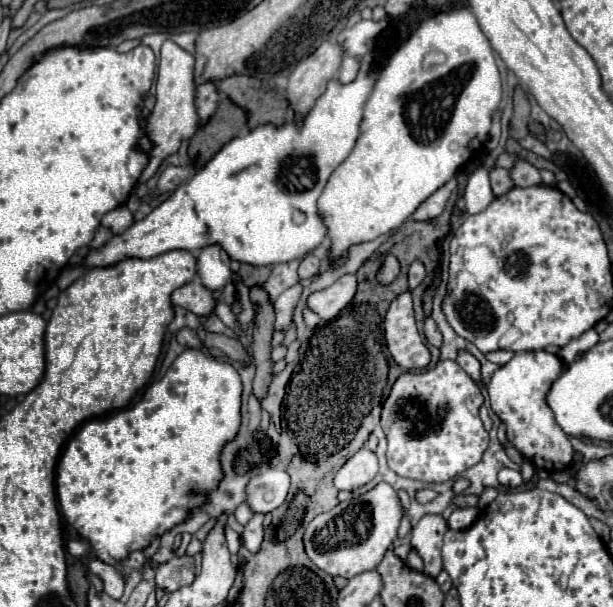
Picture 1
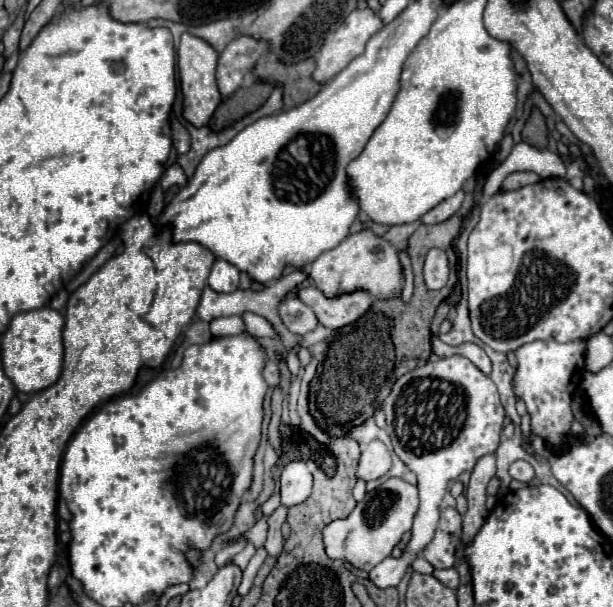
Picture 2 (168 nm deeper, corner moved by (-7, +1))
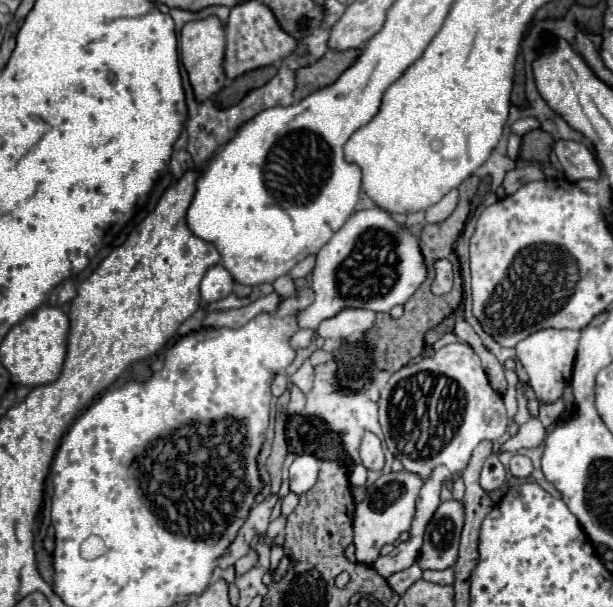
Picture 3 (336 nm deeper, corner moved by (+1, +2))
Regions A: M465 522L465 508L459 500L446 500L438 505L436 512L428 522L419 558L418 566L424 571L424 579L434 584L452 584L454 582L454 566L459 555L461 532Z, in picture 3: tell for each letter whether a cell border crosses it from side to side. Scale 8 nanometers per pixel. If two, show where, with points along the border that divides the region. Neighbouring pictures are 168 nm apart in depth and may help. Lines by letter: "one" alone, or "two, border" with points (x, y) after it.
A: two, border (453, 567), (438, 569), (423, 570)

